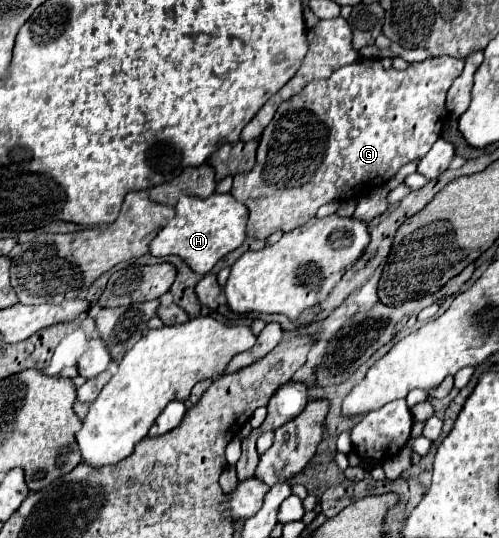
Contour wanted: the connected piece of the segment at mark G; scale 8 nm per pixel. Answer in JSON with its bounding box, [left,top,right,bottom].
[231,57,463,239]

